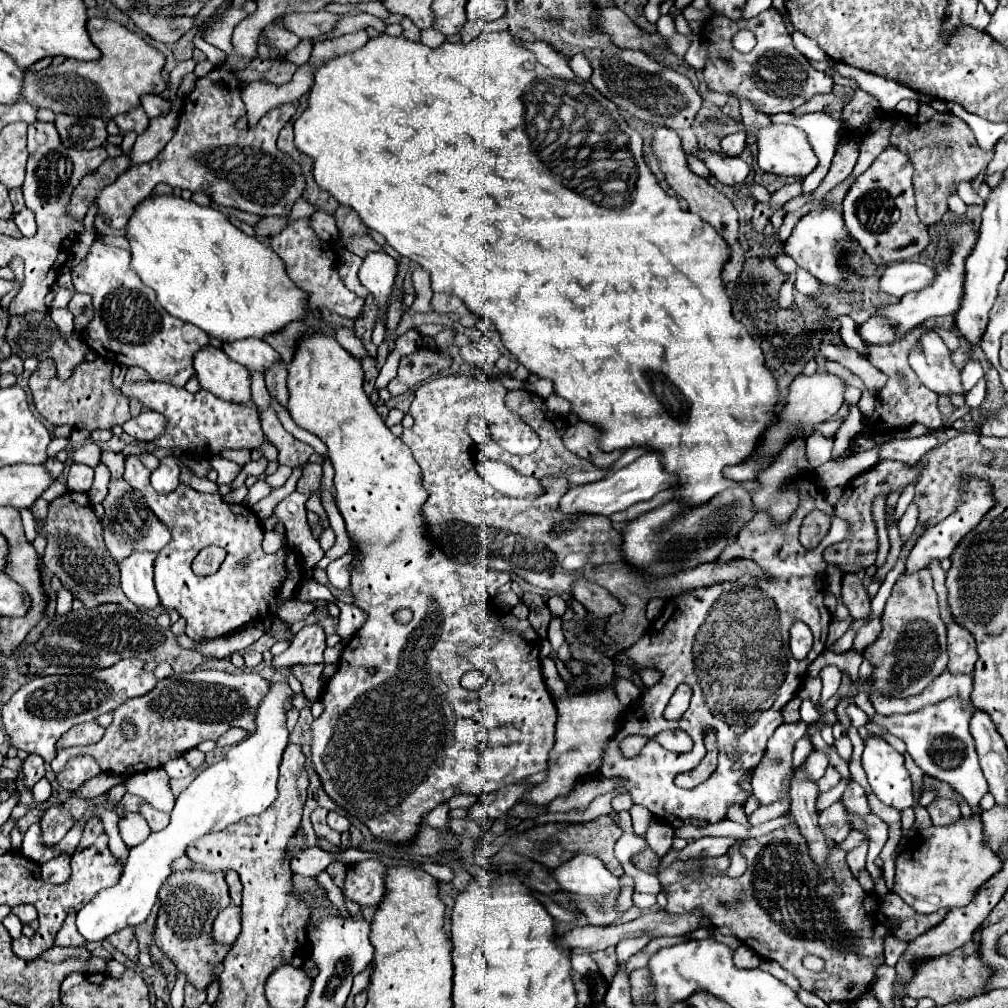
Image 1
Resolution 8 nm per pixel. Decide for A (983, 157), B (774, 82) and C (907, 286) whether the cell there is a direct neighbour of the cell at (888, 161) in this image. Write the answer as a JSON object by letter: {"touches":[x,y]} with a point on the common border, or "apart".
{"A":{"touches":[911,182]},"B":"apart","C":{"touches":[901,261]}}

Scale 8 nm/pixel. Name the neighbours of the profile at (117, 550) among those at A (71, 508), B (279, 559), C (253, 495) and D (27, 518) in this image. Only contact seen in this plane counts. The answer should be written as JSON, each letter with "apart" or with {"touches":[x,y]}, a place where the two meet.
{"A":{"touches":[104,543]},"B":{"touches":[151,510]},"C":"apart","D":"apart"}

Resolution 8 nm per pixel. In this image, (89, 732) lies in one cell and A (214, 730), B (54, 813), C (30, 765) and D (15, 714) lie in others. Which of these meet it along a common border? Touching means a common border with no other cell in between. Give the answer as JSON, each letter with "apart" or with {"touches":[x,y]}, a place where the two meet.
{"A":{"touches":[83,745]},"B":"apart","C":"apart","D":{"touches":[72,727]}}

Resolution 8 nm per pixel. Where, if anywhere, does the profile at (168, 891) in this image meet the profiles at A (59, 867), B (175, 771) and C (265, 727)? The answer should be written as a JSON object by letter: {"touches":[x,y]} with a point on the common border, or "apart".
{"A":"apart","B":"apart","C":{"touches":[161,885]}}

